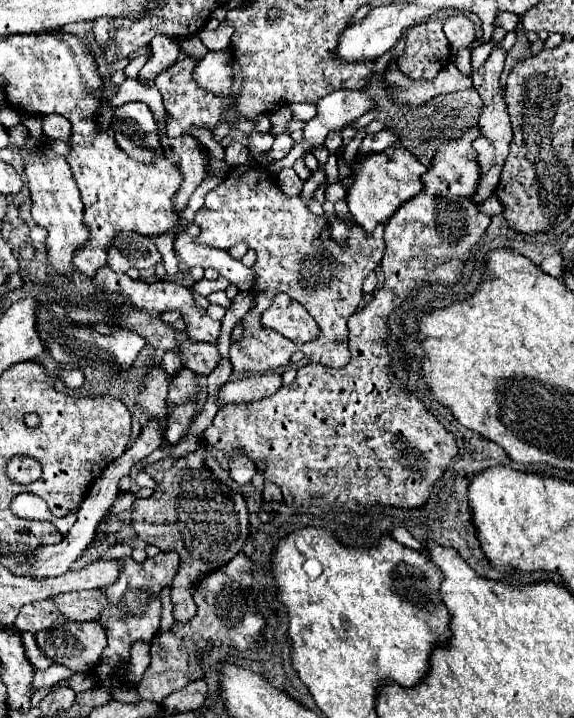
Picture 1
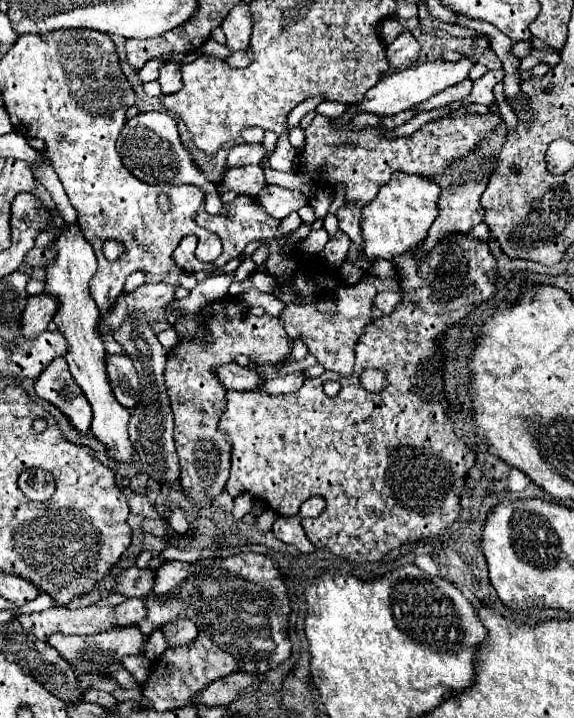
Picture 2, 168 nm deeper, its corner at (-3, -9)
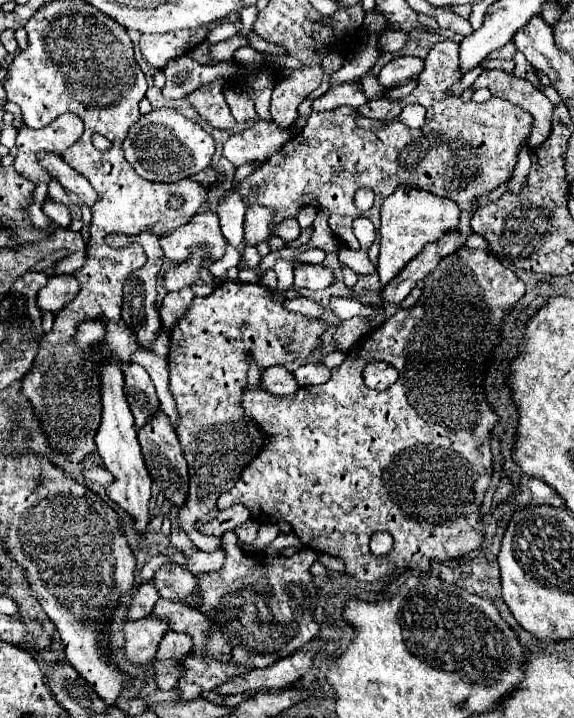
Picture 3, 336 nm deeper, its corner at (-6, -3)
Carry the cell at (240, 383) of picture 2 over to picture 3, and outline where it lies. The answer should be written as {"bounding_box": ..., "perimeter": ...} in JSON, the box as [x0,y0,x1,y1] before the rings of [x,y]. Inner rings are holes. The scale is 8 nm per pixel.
{"bounding_box":[263,367,299,395],"perimeter":[[[269,367],[263,371],[263,389],[273,395],[291,395],[299,389],[295,377],[285,367]]]}

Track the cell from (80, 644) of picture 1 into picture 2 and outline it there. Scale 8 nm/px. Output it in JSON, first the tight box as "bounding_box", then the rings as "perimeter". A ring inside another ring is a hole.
{"bounding_box":[48,627,146,675],"perimeter":[[[122,627],[122,629],[112,629],[112,631],[102,631],[96,635],[88,637],[68,637],[62,633],[56,633],[48,639],[48,643],[76,669],[82,673],[108,673],[116,675],[122,667],[122,657],[124,655],[138,655],[144,651],[146,645],[146,635],[140,633],[138,627]]]}

